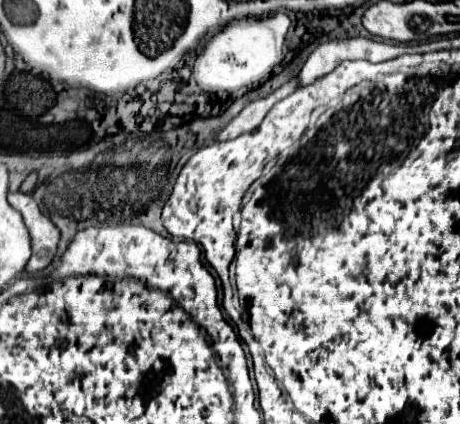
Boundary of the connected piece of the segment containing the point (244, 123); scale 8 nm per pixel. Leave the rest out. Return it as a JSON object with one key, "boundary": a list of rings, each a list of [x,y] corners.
{"boundary":[[[291,79],[289,83],[285,83],[283,87],[279,87],[275,93],[263,97],[263,99],[257,99],[253,103],[249,103],[225,129],[219,131],[217,139],[219,141],[227,141],[227,139],[235,139],[243,133],[249,133],[253,129],[257,129],[257,125],[263,121],[263,117],[267,115],[267,111],[281,99],[285,99],[287,95],[291,95],[293,91],[297,89],[297,79]]]}

